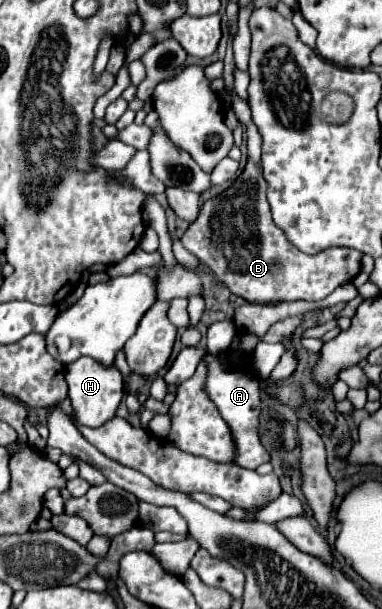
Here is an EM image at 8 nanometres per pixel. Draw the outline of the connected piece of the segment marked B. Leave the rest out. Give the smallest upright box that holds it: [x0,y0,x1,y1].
[182,86,360,304]

